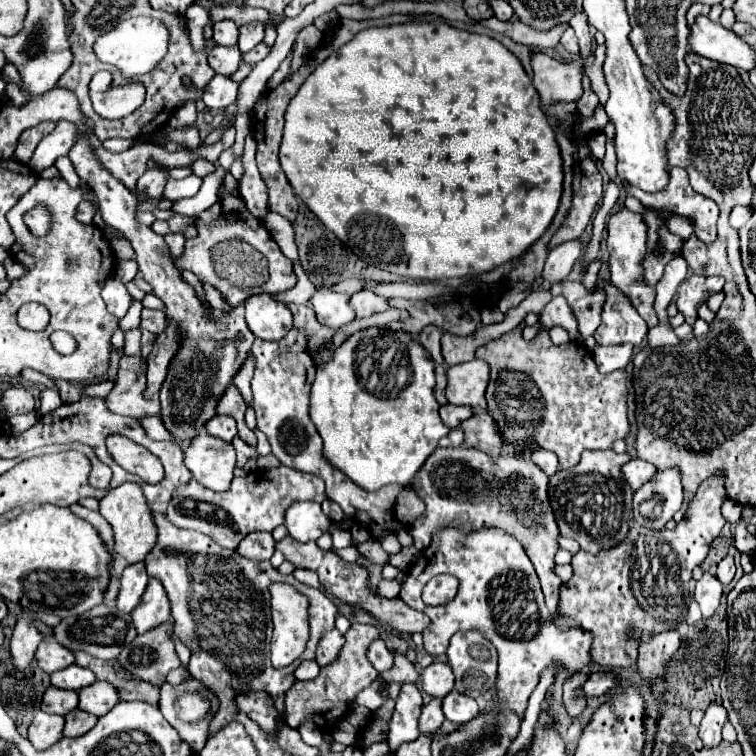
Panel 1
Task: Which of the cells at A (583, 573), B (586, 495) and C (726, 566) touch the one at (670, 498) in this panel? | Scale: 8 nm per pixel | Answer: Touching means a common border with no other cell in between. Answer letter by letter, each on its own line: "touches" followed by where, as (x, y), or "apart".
A: touches (647, 527)
B: touches (632, 507)
C: apart

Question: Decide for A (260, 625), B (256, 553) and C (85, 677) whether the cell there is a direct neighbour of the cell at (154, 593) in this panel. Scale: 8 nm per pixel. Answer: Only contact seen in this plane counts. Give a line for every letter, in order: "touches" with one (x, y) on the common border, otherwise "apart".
A: touches (166, 593)
B: apart
C: apart

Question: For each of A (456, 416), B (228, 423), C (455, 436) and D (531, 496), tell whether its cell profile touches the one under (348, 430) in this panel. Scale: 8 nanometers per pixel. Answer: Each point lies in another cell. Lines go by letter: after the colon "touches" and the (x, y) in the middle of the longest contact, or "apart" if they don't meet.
A: touches (442, 420)
B: apart
C: touches (443, 437)
D: touches (422, 464)

